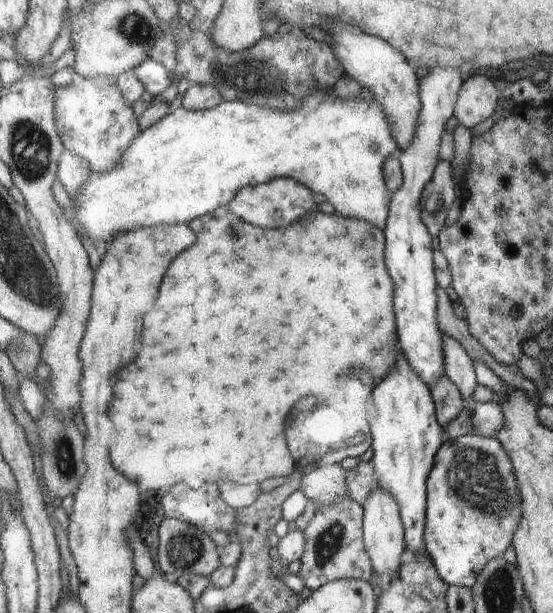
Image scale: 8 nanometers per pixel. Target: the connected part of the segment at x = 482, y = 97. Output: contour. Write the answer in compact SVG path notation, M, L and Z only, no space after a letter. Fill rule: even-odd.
M483 75L468 77L456 101L454 115L458 123L465 125L467 129L473 129L487 117L491 117L495 109L497 109L495 85Z

